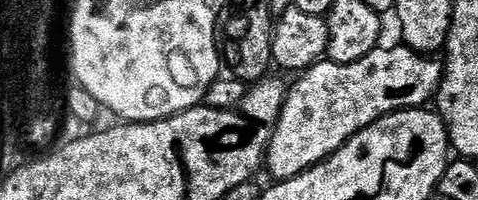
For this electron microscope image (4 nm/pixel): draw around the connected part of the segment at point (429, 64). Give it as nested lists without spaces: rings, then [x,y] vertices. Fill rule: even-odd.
[[[379,46],[351,64],[334,64],[328,58],[323,59],[297,77],[293,85],[289,85],[286,101],[278,114],[278,120],[270,133],[270,144],[264,155],[265,171],[270,171],[270,180],[277,182],[296,178],[307,172],[314,164],[327,160],[339,146],[351,140],[357,132],[364,130],[393,112],[401,112],[408,108],[421,108],[435,99],[438,85],[441,83],[443,65],[429,55],[414,52],[411,48],[397,46],[385,48]]]

